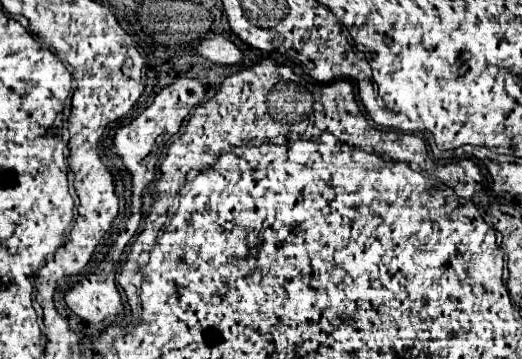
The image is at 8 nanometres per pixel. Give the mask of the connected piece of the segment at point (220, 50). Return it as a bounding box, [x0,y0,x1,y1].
[197,36,243,66]

